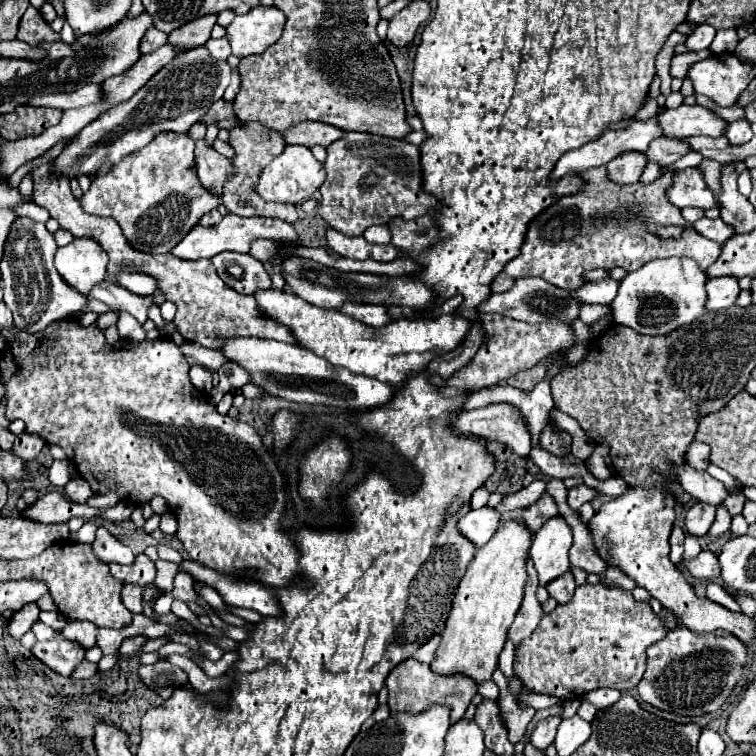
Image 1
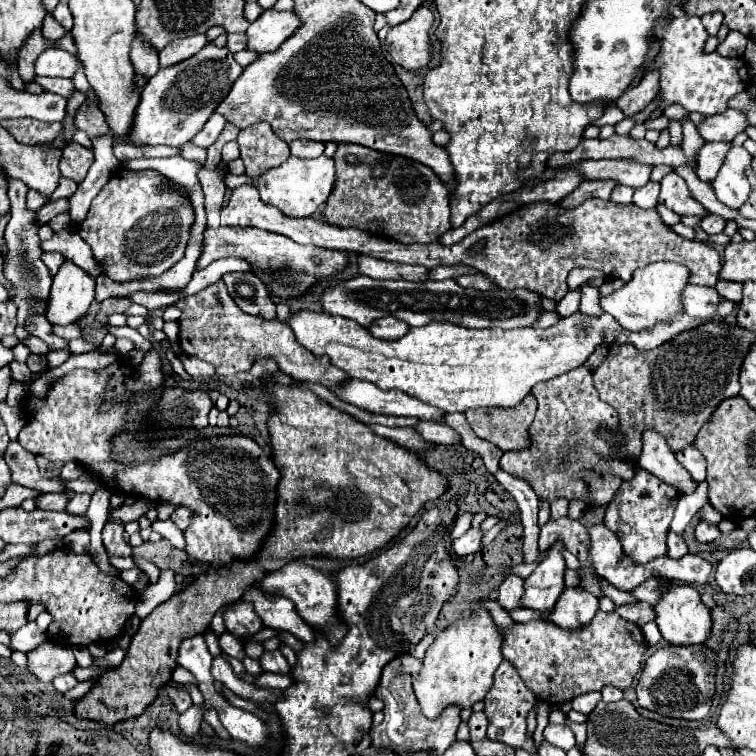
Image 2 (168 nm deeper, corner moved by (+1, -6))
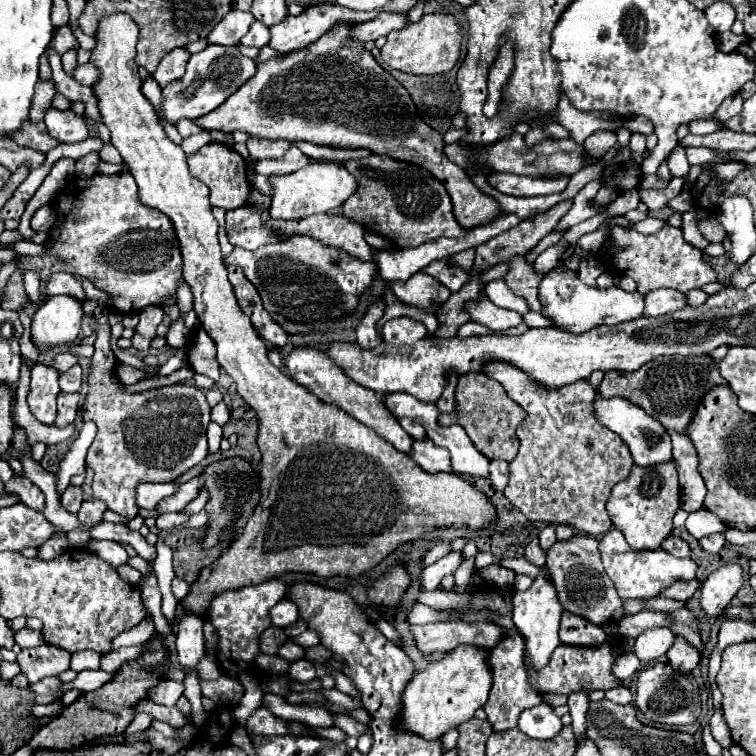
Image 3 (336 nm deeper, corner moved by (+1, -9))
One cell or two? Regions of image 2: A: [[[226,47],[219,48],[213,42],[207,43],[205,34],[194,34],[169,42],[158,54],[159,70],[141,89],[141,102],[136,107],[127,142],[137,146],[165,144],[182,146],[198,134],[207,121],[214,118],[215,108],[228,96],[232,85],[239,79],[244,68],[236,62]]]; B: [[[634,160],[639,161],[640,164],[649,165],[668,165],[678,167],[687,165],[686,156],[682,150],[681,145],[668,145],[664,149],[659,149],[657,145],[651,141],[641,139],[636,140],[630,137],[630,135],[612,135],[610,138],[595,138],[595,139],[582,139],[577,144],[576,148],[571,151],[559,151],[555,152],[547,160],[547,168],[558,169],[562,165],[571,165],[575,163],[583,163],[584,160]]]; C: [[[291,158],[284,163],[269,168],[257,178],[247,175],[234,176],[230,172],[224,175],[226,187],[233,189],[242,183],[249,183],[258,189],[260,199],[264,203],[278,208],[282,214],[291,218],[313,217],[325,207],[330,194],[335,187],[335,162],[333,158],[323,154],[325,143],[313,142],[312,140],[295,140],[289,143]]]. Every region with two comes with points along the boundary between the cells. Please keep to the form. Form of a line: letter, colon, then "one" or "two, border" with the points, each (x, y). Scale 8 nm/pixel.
A: two, border (206, 42), (187, 59), (168, 67), (159, 68)
B: one
C: two, border (322, 154), (310, 158), (291, 157)

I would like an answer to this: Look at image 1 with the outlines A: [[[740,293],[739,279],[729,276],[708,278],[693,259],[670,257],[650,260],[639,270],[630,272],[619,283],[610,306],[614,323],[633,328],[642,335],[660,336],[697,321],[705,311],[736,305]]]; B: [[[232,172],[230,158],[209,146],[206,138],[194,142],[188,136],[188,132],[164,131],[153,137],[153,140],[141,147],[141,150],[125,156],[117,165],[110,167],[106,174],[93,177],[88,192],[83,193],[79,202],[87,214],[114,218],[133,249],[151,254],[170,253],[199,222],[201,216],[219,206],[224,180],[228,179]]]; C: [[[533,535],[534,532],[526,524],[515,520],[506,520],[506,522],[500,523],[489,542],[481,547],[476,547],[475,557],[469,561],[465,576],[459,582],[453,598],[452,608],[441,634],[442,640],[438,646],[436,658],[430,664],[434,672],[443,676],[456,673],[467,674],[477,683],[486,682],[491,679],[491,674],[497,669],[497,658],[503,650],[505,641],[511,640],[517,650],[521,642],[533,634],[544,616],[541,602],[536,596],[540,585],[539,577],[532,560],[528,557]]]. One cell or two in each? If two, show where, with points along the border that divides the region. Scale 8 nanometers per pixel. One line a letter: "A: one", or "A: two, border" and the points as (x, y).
A: two, border (708, 278), (705, 283), (705, 293), (707, 296), (705, 299), (706, 310)
B: two, border (195, 142), (193, 149), (195, 173), (219, 197)
C: two, border (528, 557), (525, 565), (527, 577), (523, 596), (520, 606), (505, 633), (508, 638)

